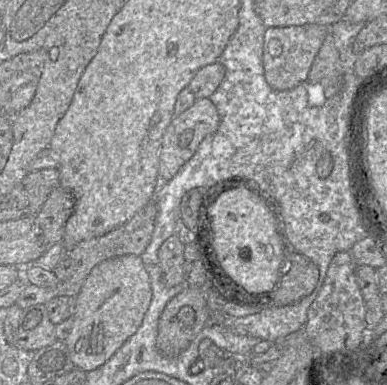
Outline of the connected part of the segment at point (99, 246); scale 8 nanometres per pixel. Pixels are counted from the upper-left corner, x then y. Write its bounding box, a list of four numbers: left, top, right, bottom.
[16,200,158,309]

